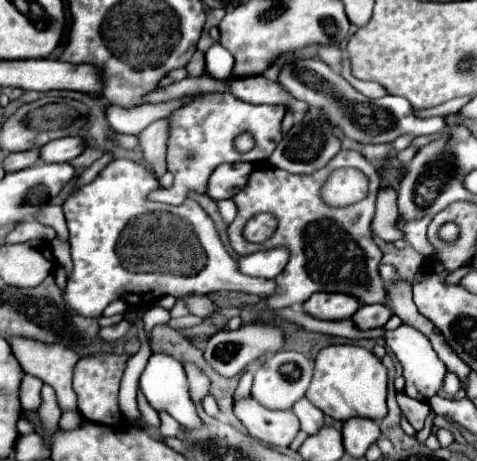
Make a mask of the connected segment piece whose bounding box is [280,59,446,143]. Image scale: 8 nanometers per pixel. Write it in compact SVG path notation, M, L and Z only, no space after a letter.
M298 59L296 63L286 65L280 73L280 83L292 97L320 109L328 123L336 125L348 139L358 143L392 143L402 135L432 135L446 125L446 115L428 119L418 117L404 97L386 95L380 99L368 99L356 91L342 75L318 59Z

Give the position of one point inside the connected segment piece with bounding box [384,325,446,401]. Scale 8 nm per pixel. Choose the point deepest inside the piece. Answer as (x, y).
(423, 371)

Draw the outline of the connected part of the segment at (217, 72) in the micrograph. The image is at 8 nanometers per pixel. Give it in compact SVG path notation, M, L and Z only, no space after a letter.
M214 43L206 51L206 69L212 77L216 77L216 79L230 77L232 75L232 65L234 65L232 53L226 51L220 43Z

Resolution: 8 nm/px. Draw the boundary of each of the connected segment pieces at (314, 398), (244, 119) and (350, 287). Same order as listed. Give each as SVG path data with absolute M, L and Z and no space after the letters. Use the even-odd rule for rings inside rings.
M330 345L324 347L314 365L314 377L306 397L324 411L324 415L348 421L352 417L366 417L382 421L388 413L386 407L386 367L366 349L356 345Z
M194 93L190 101L180 109L172 111L166 119L170 125L168 137L168 171L174 175L170 189L156 189L150 193L152 201L162 201L168 205L180 205L190 191L204 193L210 173L222 165L230 163L226 159L248 159L250 163L266 161L282 139L280 123L286 115L284 105L252 105L236 99L232 93ZM240 133L252 133L256 147L248 153L238 153L232 149L232 139Z
M340 151L326 167L310 175L292 175L284 169L264 167L254 169L248 183L240 193L232 197L238 207L234 223L228 227L228 239L238 255L248 255L252 251L270 249L276 245L286 245L290 249L290 261L280 275L274 277L276 289L262 301L268 309L282 309L304 303L312 293L344 293L356 297L360 303L386 303L386 287L378 273L380 249L372 239L370 223L376 209L376 195L380 191L380 175L376 167L358 151ZM332 165L350 165L364 171L370 179L368 197L352 207L332 209L320 199L320 187L332 171ZM258 213L270 213L278 219L274 235L262 243L250 243L244 239L244 225Z

